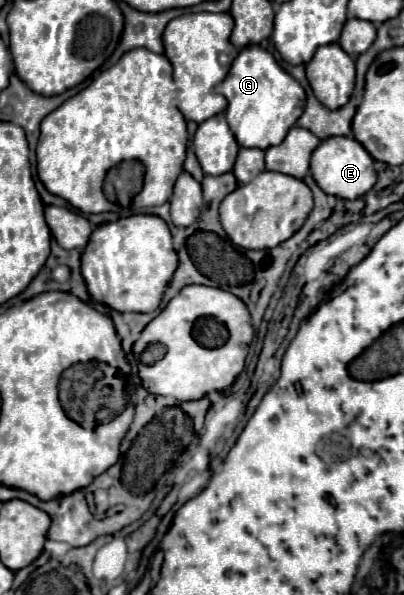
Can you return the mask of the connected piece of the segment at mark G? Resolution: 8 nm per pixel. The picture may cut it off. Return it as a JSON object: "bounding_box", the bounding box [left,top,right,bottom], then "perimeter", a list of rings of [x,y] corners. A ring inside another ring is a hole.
{"bounding_box":[220,46,306,150],"perimeter":[[[246,46],[238,54],[226,80],[220,84],[220,92],[228,98],[226,118],[238,144],[262,150],[284,140],[288,130],[300,118],[306,100],[302,86],[278,66],[270,52],[260,46]]]}

